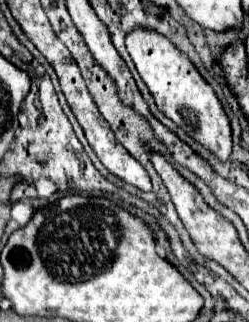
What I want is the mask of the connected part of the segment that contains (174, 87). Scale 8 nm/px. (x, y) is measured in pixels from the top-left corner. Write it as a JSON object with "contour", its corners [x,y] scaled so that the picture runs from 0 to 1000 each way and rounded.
{"contour":[[[578,87],[522,93],[522,106],[506,112],[506,149],[578,261],[610,286],[635,342],[659,348],[691,379],[707,379],[747,416],[779,422],[779,435],[795,435],[819,460],[859,472],[892,503],[908,503],[932,472],[924,373],[867,286],[803,236],[803,224],[747,180],[747,168],[731,168],[667,112],[635,106],[627,93],[578,93]]]}

